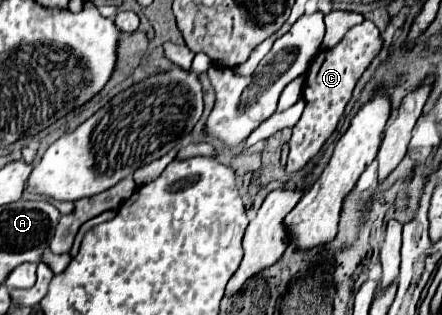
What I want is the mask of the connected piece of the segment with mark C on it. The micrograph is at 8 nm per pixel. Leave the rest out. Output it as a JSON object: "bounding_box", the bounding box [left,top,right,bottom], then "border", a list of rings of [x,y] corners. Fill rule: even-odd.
{"bounding_box":[285,21,382,173],"border":[[[364,21],[352,27],[336,47],[320,51],[314,57],[306,73],[304,91],[302,91],[302,99],[306,101],[306,107],[298,123],[292,127],[292,136],[288,143],[290,155],[288,155],[288,163],[285,167],[288,173],[302,169],[320,151],[320,147],[324,145],[324,141],[330,137],[336,123],[340,121],[356,81],[360,79],[364,69],[370,65],[370,61],[378,55],[380,47],[382,47],[380,31],[372,21]]]}

